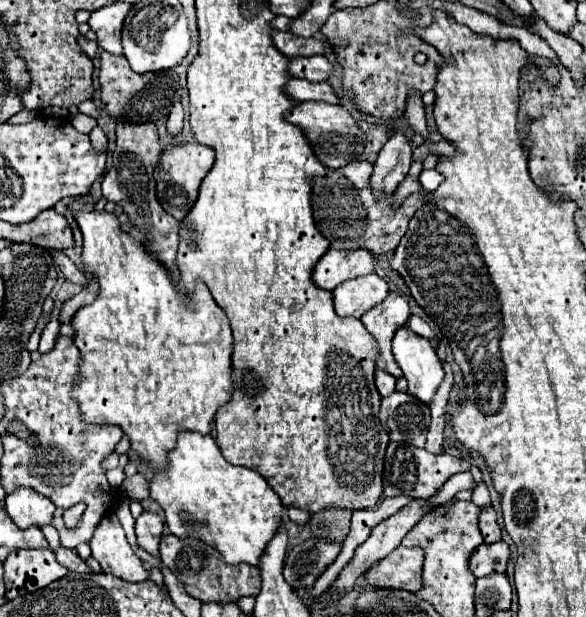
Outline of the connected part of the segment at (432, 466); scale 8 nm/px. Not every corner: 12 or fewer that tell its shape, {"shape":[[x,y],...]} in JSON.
{"shape":[[389,442],[385,496],[431,498],[469,462]]}

